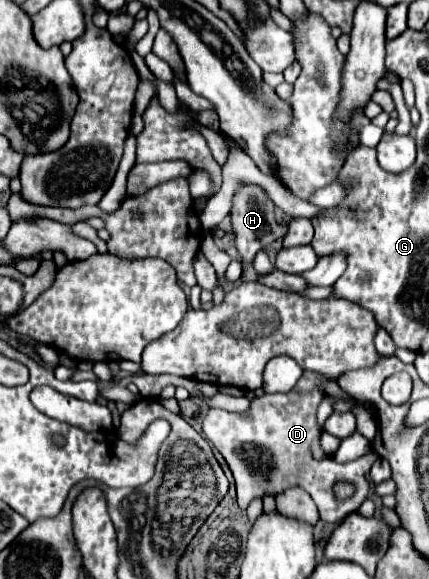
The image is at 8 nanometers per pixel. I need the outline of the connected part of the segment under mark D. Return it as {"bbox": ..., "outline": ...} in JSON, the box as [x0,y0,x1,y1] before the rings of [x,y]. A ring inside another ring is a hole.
{"bbox":[204,373,378,523],"outline":[[[304,373],[292,391],[262,395],[252,401],[252,409],[246,413],[210,409],[204,415],[204,435],[226,459],[236,481],[238,505],[242,509],[246,509],[254,497],[262,497],[264,493],[276,495],[288,489],[290,485],[300,485],[310,493],[312,501],[320,511],[322,521],[340,523],[346,515],[354,513],[366,499],[370,491],[366,475],[378,455],[370,451],[352,463],[338,465],[332,457],[322,451],[320,435],[324,431],[316,423],[316,409],[326,395],[324,389],[320,389],[318,385],[322,381],[326,381],[326,377]],[[338,481],[354,485],[352,497],[338,499],[334,495],[334,483]]]}

